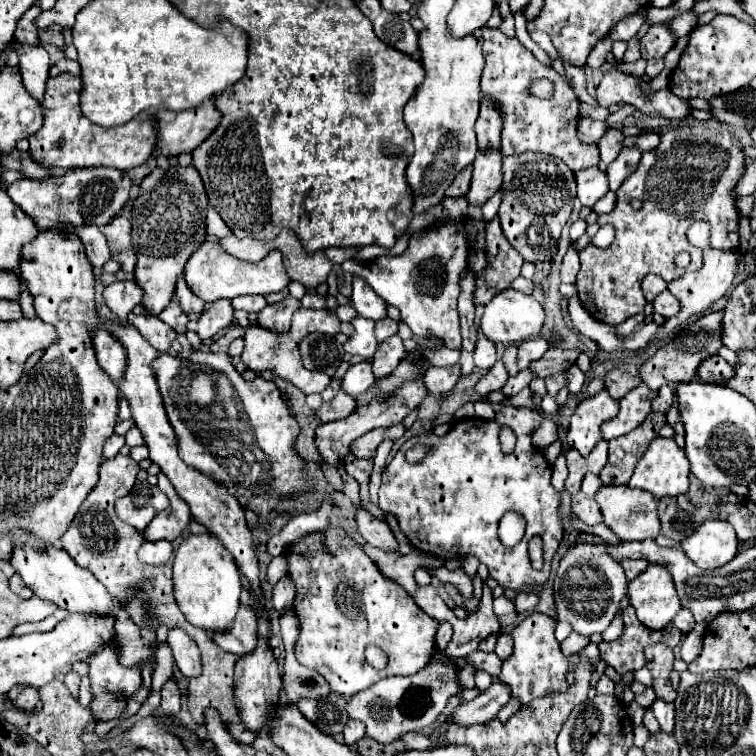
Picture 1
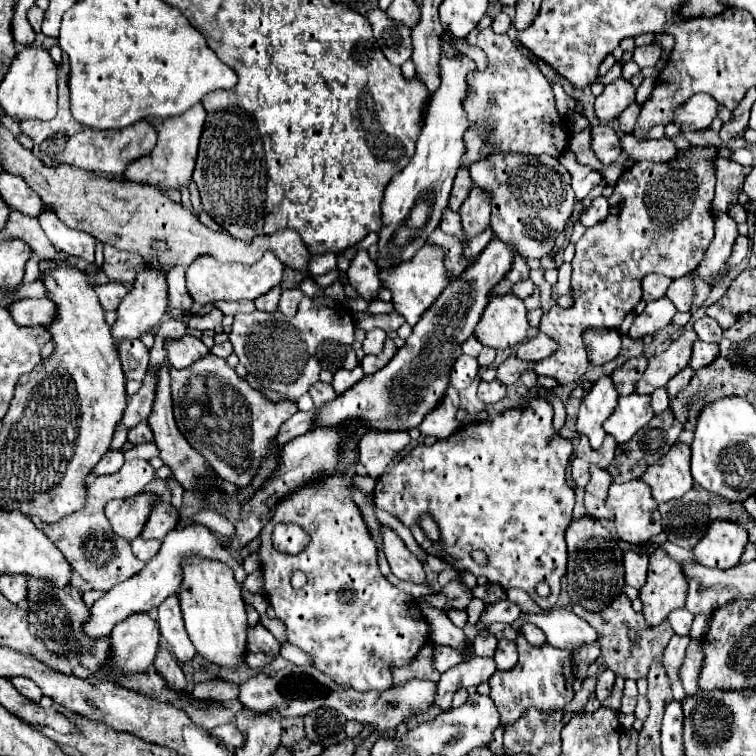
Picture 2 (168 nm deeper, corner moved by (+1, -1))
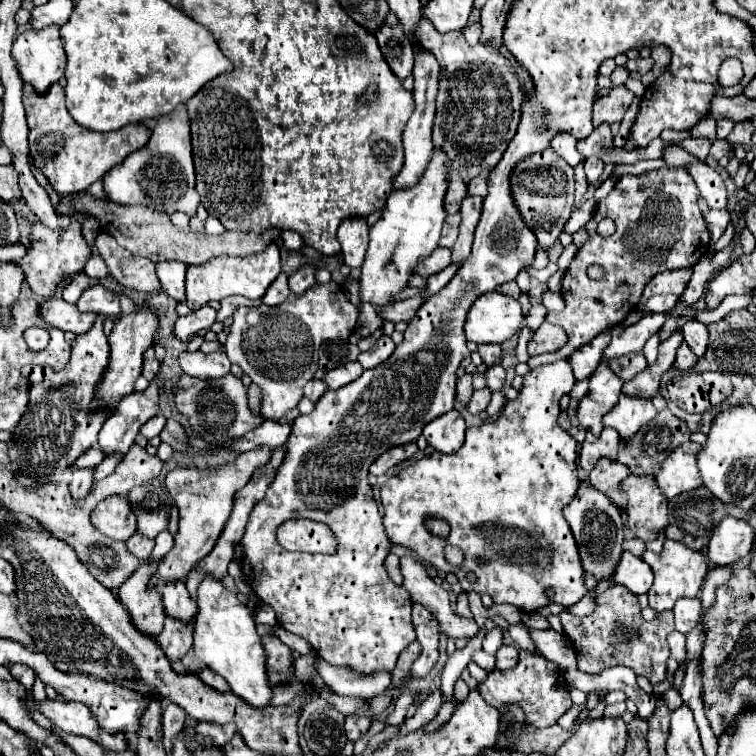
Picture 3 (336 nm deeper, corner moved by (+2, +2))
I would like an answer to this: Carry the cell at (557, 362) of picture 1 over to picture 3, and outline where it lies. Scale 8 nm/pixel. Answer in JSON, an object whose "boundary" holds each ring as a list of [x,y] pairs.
{"boundary":[[[492,365],[486,371],[486,381],[488,381],[488,387],[492,391],[500,391],[504,385],[504,379],[506,379],[506,369],[502,365]]]}

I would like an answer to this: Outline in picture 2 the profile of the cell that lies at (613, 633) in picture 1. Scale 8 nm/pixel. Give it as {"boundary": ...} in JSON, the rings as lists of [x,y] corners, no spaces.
{"boundary":[[[553,608],[549,614],[521,614],[511,626],[519,630],[523,624],[539,626],[551,646],[571,652],[577,652],[583,646],[583,638],[587,642],[597,640],[597,632],[593,628],[583,630],[583,620],[563,608]]]}

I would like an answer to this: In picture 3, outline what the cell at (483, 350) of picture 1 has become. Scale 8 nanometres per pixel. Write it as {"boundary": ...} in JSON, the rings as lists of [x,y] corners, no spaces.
{"boundary":[[[478,345],[478,353],[486,365],[494,365],[500,357],[500,345]]]}

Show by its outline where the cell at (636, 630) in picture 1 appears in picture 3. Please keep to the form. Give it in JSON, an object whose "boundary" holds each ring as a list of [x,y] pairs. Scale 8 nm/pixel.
{"boundary":[[[612,585],[596,597],[596,607],[590,615],[578,617],[570,611],[562,611],[560,619],[564,633],[572,641],[578,655],[580,671],[600,673],[604,667],[610,665],[628,665],[630,669],[634,669],[636,675],[648,677],[652,685],[666,681],[670,657],[666,635],[674,631],[672,611],[660,613],[654,621],[644,621],[636,595],[622,585]]]}

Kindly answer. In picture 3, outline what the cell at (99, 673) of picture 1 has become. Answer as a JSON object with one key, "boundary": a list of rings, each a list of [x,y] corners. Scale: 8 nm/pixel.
{"boundary":[[[154,561],[154,563],[142,563],[134,571],[134,575],[130,579],[126,579],[118,587],[118,601],[128,609],[132,625],[142,635],[148,635],[152,639],[156,639],[162,633],[162,625],[164,625],[164,619],[166,619],[166,615],[162,613],[162,597],[160,597],[160,593],[156,593],[156,591],[154,593],[146,593],[146,581],[150,581],[150,573],[154,573],[154,565],[158,565],[158,561]]]}

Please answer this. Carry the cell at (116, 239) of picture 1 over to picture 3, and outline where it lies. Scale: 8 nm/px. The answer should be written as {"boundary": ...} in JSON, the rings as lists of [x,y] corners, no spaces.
{"boundary":[[[100,231],[96,245],[100,257],[106,261],[108,273],[120,285],[144,293],[154,293],[160,289],[152,261],[146,261],[146,257],[134,257],[132,253],[126,253],[126,249],[122,249],[106,231]]]}

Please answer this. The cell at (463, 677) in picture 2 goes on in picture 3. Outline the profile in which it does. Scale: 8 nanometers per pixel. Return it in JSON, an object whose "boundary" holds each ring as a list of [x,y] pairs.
{"boundary":[[[436,689],[436,691],[432,691],[428,697],[426,697],[426,701],[418,707],[418,711],[410,717],[410,719],[406,719],[404,721],[404,725],[400,727],[400,733],[398,735],[406,735],[406,733],[410,733],[410,731],[420,731],[424,725],[428,725],[434,717],[436,717],[436,711],[440,709],[440,705],[442,705],[442,691],[440,689]]]}

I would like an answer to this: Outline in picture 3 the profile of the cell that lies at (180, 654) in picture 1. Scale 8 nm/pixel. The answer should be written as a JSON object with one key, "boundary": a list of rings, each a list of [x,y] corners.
{"boundary":[[[176,581],[174,585],[166,585],[166,589],[160,589],[164,611],[168,617],[182,621],[184,625],[190,625],[194,617],[194,601],[190,599],[190,593],[184,585],[184,581]]]}

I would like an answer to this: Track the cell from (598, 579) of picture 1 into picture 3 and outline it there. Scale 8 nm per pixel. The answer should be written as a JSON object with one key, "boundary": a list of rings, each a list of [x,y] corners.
{"boundary":[[[580,483],[580,489],[578,489],[574,501],[564,507],[564,519],[568,521],[568,525],[574,533],[584,573],[594,575],[594,579],[598,583],[602,583],[602,581],[614,583],[612,575],[614,575],[618,561],[622,557],[622,551],[624,551],[622,549],[624,523],[620,519],[620,511],[614,509],[614,505],[608,501],[606,495],[598,493],[596,489],[590,489],[590,485],[586,485],[586,483]]]}

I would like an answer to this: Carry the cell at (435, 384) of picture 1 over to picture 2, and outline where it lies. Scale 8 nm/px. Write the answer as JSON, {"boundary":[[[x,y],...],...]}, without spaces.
{"boundary":[[[447,388],[447,394],[441,400],[441,404],[433,412],[429,412],[423,424],[419,426],[421,434],[435,436],[437,440],[447,440],[449,436],[459,432],[461,424],[455,418],[457,410],[459,410],[459,394],[455,388]]]}

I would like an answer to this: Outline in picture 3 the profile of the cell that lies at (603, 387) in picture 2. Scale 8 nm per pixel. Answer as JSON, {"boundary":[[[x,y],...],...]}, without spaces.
{"boundary":[[[608,363],[598,365],[590,377],[588,395],[578,401],[578,421],[582,429],[590,429],[594,435],[602,433],[602,417],[618,401],[622,383],[624,381],[610,371]]]}

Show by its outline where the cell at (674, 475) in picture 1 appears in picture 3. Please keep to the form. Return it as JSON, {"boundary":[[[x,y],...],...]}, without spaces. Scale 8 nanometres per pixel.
{"boundary":[[[692,441],[680,445],[678,449],[674,449],[674,453],[670,453],[670,457],[666,457],[662,467],[654,475],[658,487],[668,499],[702,485],[698,467],[694,463],[694,455],[698,453],[698,449],[700,445]]]}

